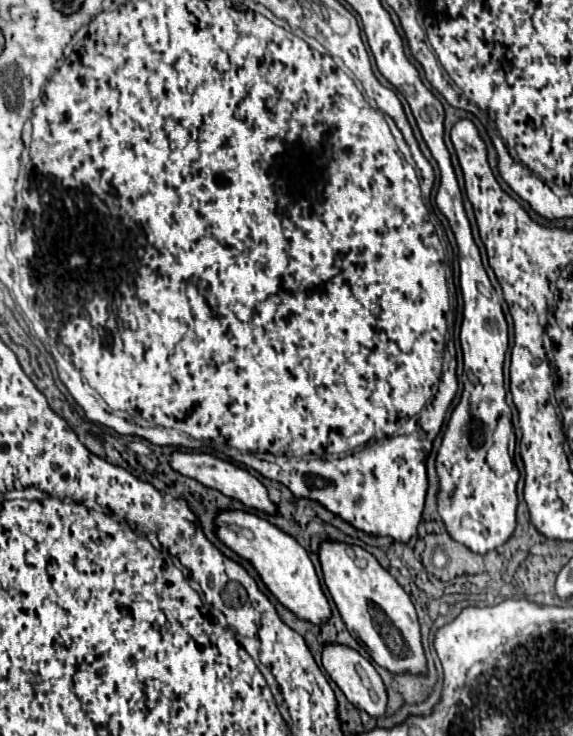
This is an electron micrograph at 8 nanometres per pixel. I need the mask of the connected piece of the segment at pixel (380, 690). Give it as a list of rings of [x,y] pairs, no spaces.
[[[326,645],[322,653],[322,665],[328,671],[330,679],[344,691],[344,695],[354,707],[366,711],[370,717],[382,717],[386,713],[388,695],[386,695],[382,677],[378,675],[374,665],[368,659],[364,659],[358,651],[344,645]]]

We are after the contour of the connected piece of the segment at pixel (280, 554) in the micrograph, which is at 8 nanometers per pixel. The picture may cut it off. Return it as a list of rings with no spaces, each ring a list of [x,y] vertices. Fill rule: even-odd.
[[[222,511],[216,517],[218,525],[218,537],[240,557],[248,559],[256,571],[260,573],[264,585],[270,589],[270,593],[298,619],[310,621],[314,625],[324,625],[332,617],[330,603],[320,587],[316,569],[304,551],[304,547],[298,545],[296,539],[268,523],[266,519],[246,513],[246,511]]]

